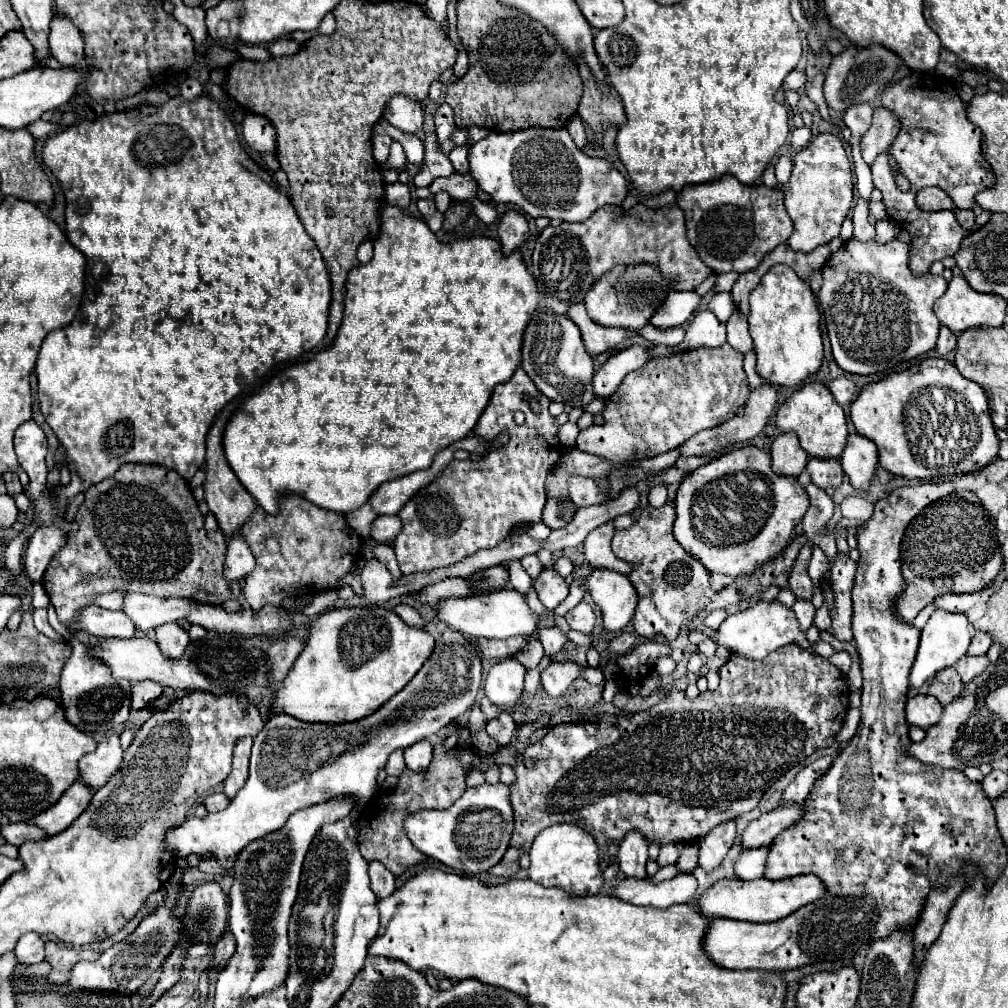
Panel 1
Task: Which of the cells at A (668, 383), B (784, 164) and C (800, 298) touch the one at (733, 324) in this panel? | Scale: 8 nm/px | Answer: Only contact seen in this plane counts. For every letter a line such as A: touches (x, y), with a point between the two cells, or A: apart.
A: touches (735, 348)
B: apart
C: touches (750, 333)

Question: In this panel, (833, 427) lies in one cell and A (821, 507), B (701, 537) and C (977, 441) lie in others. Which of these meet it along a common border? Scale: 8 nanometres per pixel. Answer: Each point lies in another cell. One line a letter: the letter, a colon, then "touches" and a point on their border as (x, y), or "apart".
A: apart
B: touches (798, 440)
C: touches (843, 448)

